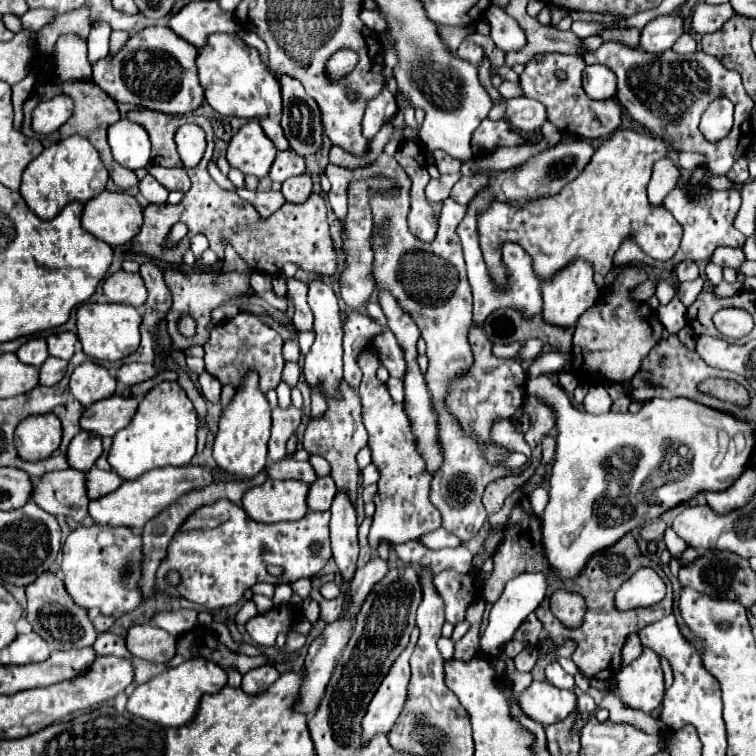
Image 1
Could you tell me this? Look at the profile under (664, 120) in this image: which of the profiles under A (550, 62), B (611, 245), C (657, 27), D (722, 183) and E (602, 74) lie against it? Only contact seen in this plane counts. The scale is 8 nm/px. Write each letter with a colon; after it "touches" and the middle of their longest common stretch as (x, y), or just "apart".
A: touches (618, 103)
B: touches (661, 137)
C: touches (653, 53)
D: touches (713, 175)
E: touches (611, 71)

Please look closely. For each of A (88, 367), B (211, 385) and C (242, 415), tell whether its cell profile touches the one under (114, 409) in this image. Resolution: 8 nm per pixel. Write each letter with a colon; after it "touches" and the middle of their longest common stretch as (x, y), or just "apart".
A: touches (101, 399)
B: apart
C: apart

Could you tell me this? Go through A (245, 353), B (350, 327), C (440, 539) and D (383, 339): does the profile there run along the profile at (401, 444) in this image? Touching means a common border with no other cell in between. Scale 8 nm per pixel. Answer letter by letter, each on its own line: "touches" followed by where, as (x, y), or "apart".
A: apart
B: touches (359, 366)
C: touches (429, 532)
D: touches (378, 358)

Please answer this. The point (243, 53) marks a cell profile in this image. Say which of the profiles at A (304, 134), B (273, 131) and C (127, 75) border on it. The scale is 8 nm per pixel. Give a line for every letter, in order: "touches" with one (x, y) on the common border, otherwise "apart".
A: touches (281, 94)
B: touches (270, 117)
C: touches (198, 77)

